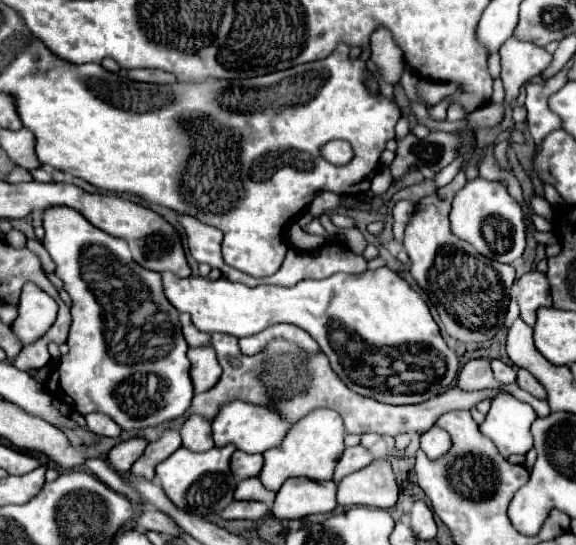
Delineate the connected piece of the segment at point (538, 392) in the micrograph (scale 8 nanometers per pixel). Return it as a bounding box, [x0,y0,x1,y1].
[518,370,546,400]

